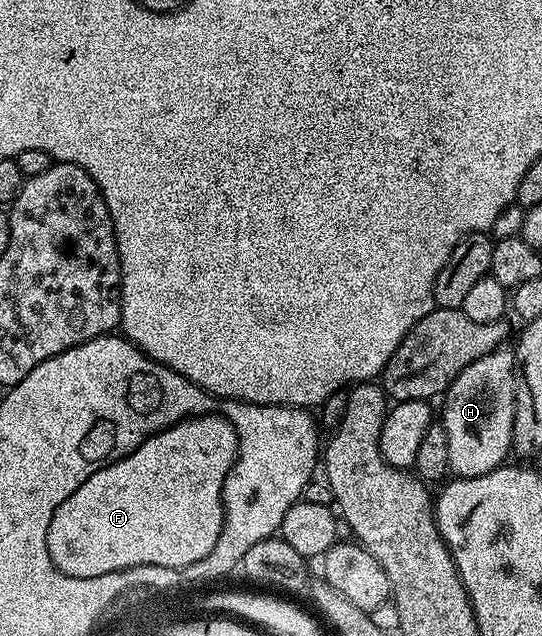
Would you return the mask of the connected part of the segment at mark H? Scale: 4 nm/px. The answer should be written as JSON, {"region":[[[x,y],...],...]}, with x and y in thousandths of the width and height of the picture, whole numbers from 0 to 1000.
{"region":[[[928,542],[919,550],[871,568],[871,574],[863,574],[863,580],[851,583],[841,593],[841,599],[834,599],[830,610],[819,616],[819,626],[814,629],[817,634],[812,664],[827,681],[830,741],[843,752],[869,753],[899,747],[935,726],[934,714],[939,717],[945,709],[945,662],[948,660],[948,632],[952,631],[950,601],[948,553],[939,544]]]}

